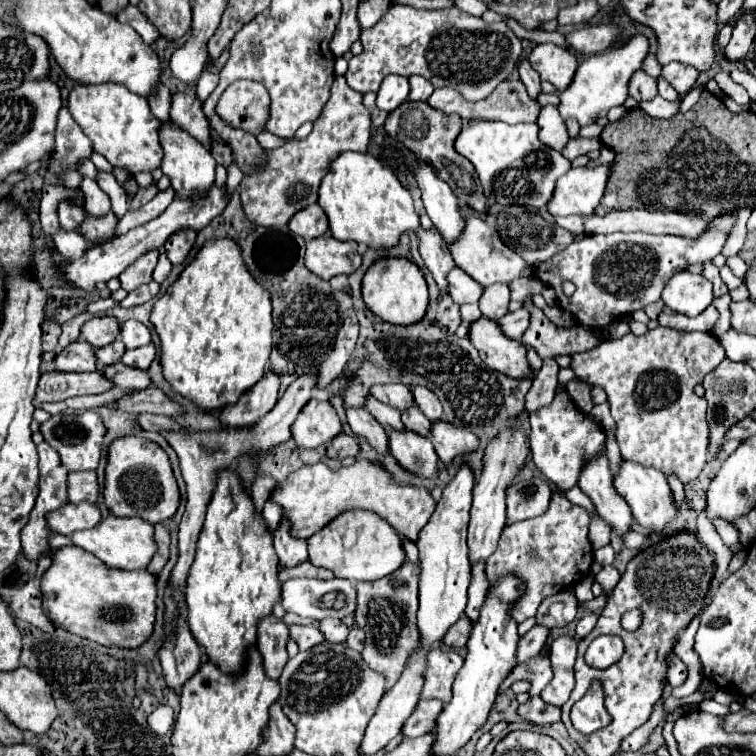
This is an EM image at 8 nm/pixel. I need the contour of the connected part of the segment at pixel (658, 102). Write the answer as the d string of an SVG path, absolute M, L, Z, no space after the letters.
M656 96L648 102L640 102L640 108L652 118L672 118L680 112L680 102L682 102L682 98L678 98L674 102L668 102L662 96Z

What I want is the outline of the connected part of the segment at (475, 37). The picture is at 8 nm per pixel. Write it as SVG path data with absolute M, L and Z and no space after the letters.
M392 4L384 16L368 30L360 32L360 42L364 50L358 56L352 56L346 70L348 86L356 92L376 92L382 80L390 74L400 76L412 76L420 74L426 80L434 84L434 88L454 88L458 90L466 100L482 100L498 82L510 78L516 70L516 64L522 56L522 46L516 34L508 28L506 22L500 24L488 24L482 18L474 18L458 8L444 8L444 10L416 10L412 6L404 4Z

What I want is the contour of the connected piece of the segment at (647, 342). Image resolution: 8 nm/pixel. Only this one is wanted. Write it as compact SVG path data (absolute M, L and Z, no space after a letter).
M658 326L648 330L642 336L634 336L632 332L624 334L616 340L604 340L602 346L590 350L586 354L572 356L572 370L584 378L592 386L602 386L608 394L608 402L612 408L612 418L616 422L616 442L620 446L622 458L630 458L640 462L642 466L650 466L662 470L666 476L676 472L682 482L690 482L698 478L704 464L708 462L708 422L706 422L706 400L694 394L694 386L702 382L702 378L722 362L724 350L718 340L708 332L680 332L666 330Z

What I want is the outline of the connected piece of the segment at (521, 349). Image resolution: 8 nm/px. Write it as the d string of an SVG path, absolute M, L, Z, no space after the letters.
M480 316L470 324L468 338L490 368L512 378L524 378L530 374L526 346L508 338L496 320Z

